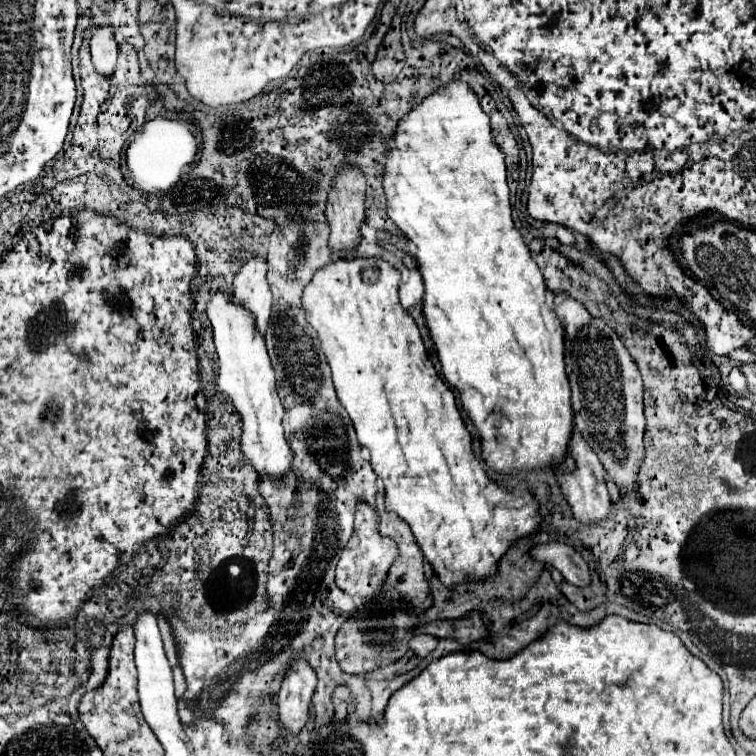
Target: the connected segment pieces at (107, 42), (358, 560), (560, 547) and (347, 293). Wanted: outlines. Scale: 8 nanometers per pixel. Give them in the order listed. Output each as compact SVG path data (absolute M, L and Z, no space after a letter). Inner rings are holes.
M102 26L94 32L90 40L90 52L92 52L92 62L96 72L106 78L112 76L116 66L116 56L118 56L118 44L114 40L110 26Z
M360 504L358 512L356 512L356 520L354 520L354 534L348 540L346 548L340 554L338 566L336 566L336 586L354 596L354 582L366 578L366 574L370 574L370 568L390 568L392 562L398 558L398 546L392 538L386 538L380 534L378 530L378 514L374 508ZM368 570L368 572L364 572Z
M546 542L546 544L534 546L530 550L530 556L536 558L538 562L554 566L570 584L586 586L590 582L588 564L572 546L564 542Z
M364 258L336 260L330 266L324 266L322 270L318 270L314 274L314 278L310 280L310 284L306 286L304 296L302 296L302 304L304 304L304 310L306 310L306 320L318 332L318 338L322 342L322 350L326 354L326 360L328 360L330 368L332 368L332 380L334 380L334 386L336 386L338 400L346 408L346 412L348 412L348 416L350 416L350 420L352 420L352 424L356 428L358 442L370 450L372 468L384 482L386 508L394 510L404 522L408 522L408 526L414 532L416 542L420 544L420 548L422 548L426 560L432 564L434 572L440 576L442 584L452 586L452 584L464 582L466 578L488 578L490 574L496 572L496 564L504 556L508 546L516 538L526 536L526 534L530 534L530 532L534 532L538 528L538 524L540 524L538 504L530 496L528 490L524 490L524 496L520 494L520 490L512 490L512 492L502 490L492 480L488 480L488 476L484 474L478 458L472 452L472 440L470 440L470 434L468 434L468 430L466 430L466 426L464 426L464 422L460 418L458 408L456 408L454 392L436 374L436 370L434 370L434 366L432 366L432 362L430 362L430 358L426 354L426 348L424 348L424 342L422 342L422 336L418 332L418 326L416 326L414 318L398 302L398 284L400 284L400 272L394 270L384 260L378 260L378 258L370 258L370 260L364 260Z

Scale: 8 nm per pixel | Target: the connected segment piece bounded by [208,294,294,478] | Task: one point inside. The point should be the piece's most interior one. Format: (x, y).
(246, 376)

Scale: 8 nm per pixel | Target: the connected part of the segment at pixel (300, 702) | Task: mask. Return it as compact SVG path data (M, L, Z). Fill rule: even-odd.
M296 658L288 668L278 692L280 724L294 734L298 734L308 720L310 698L316 690L316 684L318 678L314 668L304 658Z

